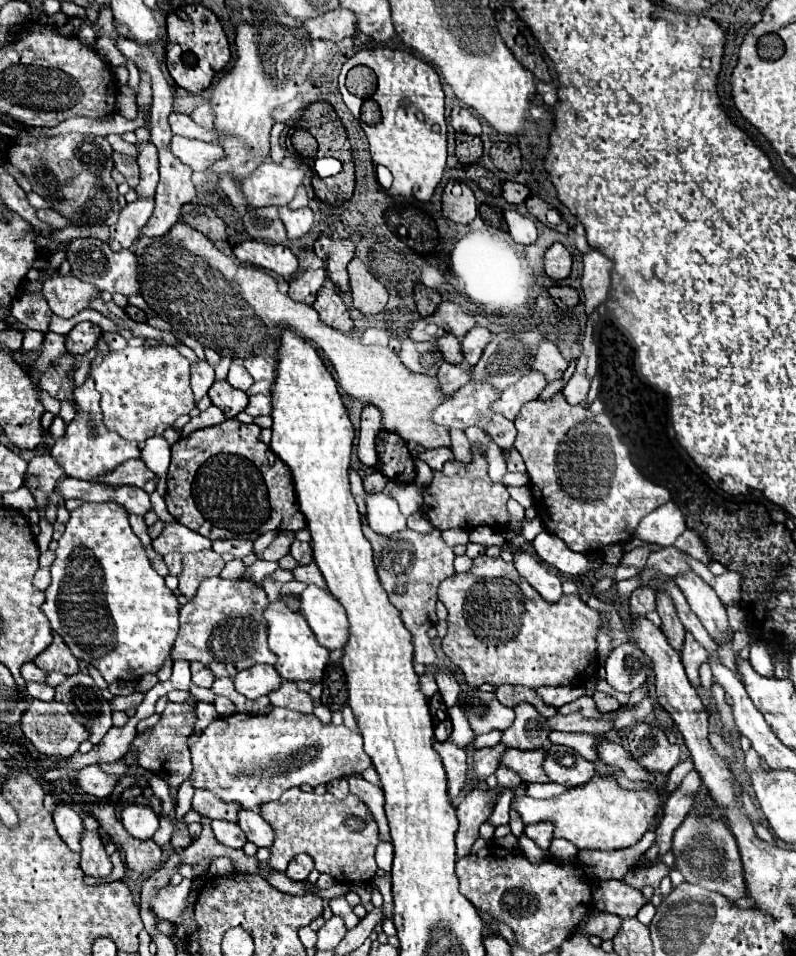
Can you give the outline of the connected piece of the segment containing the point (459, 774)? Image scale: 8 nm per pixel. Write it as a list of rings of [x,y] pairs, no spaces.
[[[433,740],[433,748],[437,750],[437,754],[443,760],[443,766],[445,766],[445,772],[447,772],[447,790],[449,790],[449,796],[453,798],[465,786],[465,776],[467,776],[467,756],[465,756],[465,750],[457,748],[449,740],[445,740],[445,742]]]

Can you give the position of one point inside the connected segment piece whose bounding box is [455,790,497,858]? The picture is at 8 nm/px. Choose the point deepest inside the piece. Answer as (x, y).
(476, 807)

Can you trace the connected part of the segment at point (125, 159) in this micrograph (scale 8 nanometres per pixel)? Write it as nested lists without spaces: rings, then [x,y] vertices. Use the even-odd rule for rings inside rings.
[[[113,152],[113,162],[115,162],[115,168],[119,168],[119,172],[124,175],[126,182],[134,189],[140,181],[140,170],[135,158]]]

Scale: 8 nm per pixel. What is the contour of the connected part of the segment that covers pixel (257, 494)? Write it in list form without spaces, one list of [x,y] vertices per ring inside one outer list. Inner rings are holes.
[[[237,418],[225,420],[215,426],[201,428],[171,446],[171,466],[167,474],[167,510],[179,524],[199,532],[211,540],[245,538],[255,540],[269,530],[297,532],[305,528],[305,516],[299,512],[293,482],[287,466],[259,440],[261,428],[257,424],[243,424]]]

